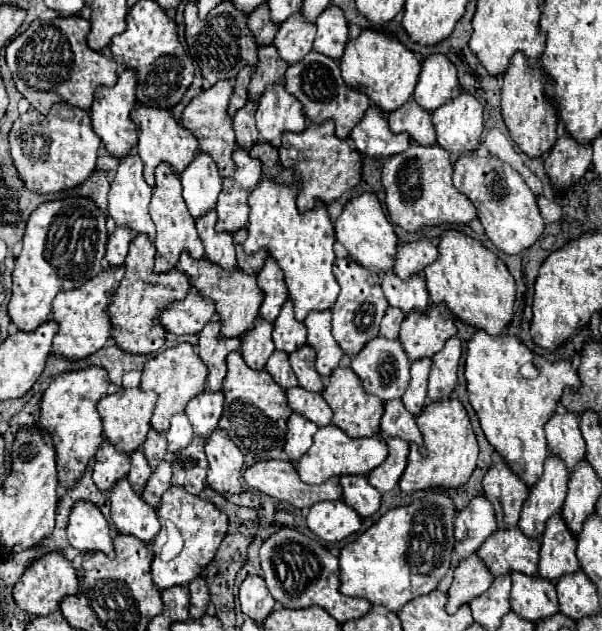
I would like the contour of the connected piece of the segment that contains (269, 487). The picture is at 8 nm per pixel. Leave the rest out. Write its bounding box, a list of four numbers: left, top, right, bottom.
[243,460,343,508]

